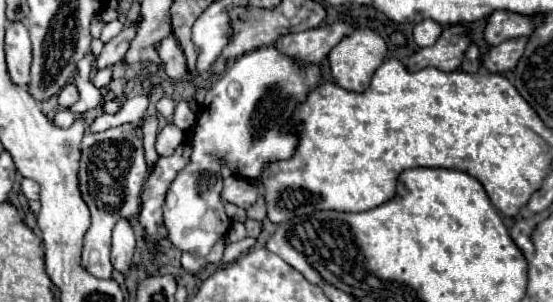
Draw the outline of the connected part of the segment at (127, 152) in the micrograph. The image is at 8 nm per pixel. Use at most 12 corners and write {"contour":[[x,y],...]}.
{"contour":[[142,130],[84,136],[82,266],[110,278],[110,234],[148,176]]}

